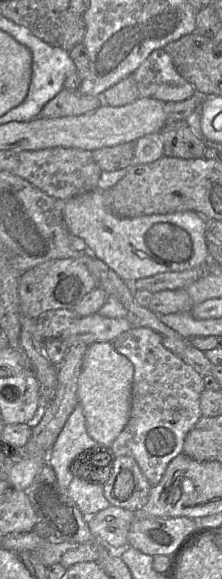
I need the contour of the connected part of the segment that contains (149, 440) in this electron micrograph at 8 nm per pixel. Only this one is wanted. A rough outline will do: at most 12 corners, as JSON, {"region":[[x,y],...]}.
{"region":[[150,328],[112,344],[133,364],[111,450],[153,487],[203,416],[203,379]]}

